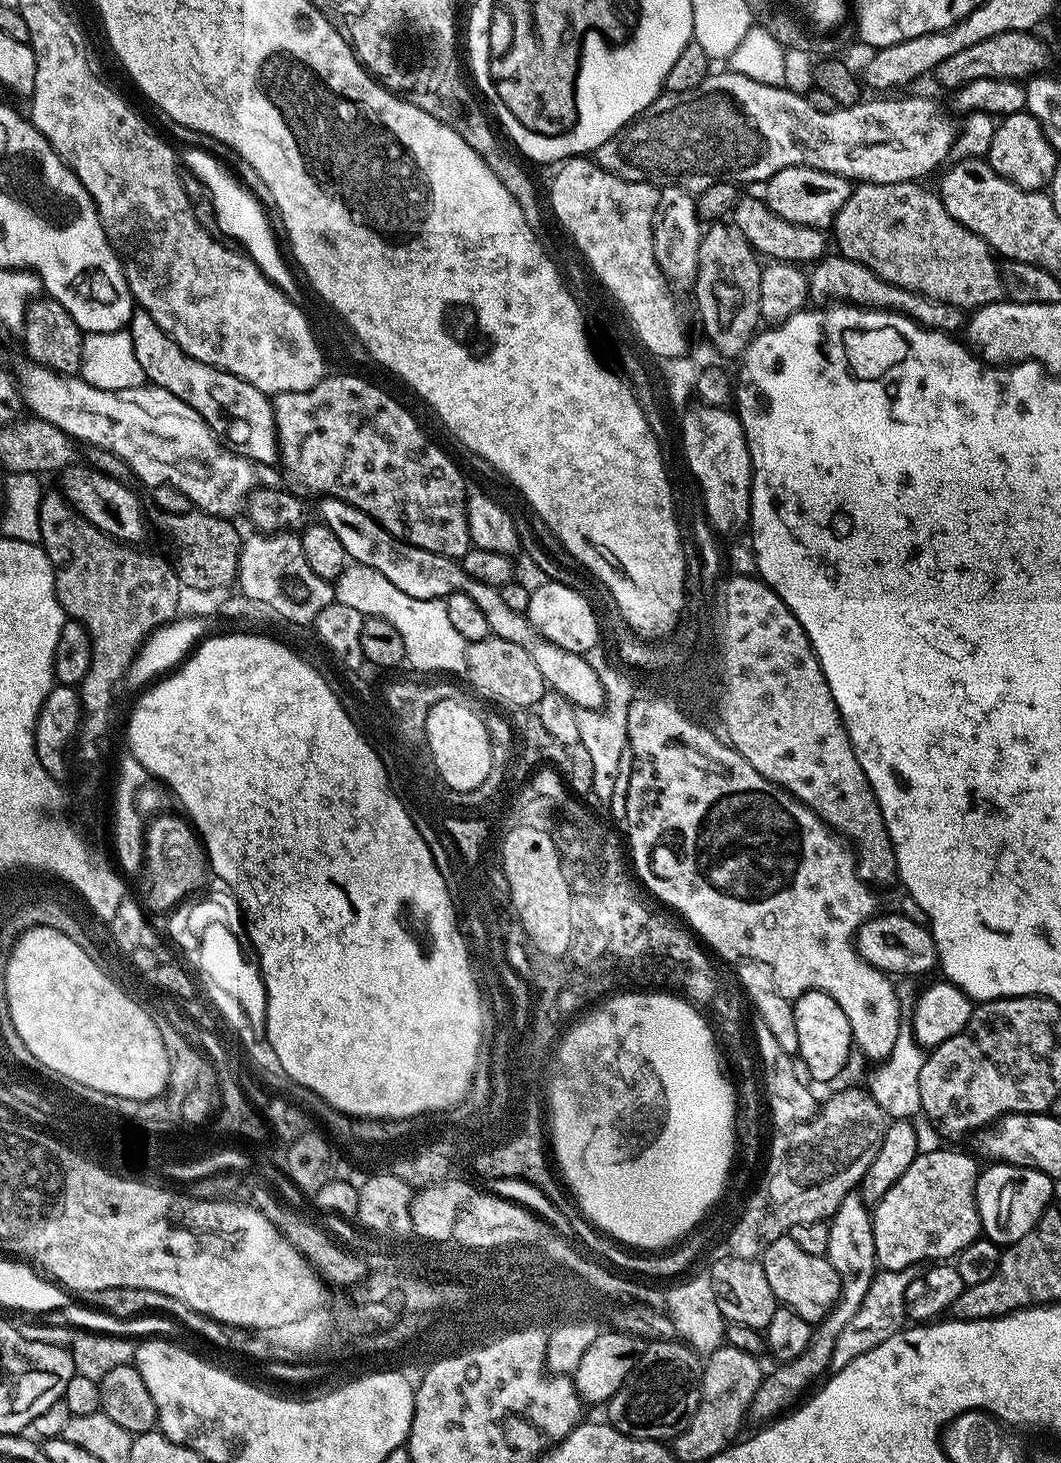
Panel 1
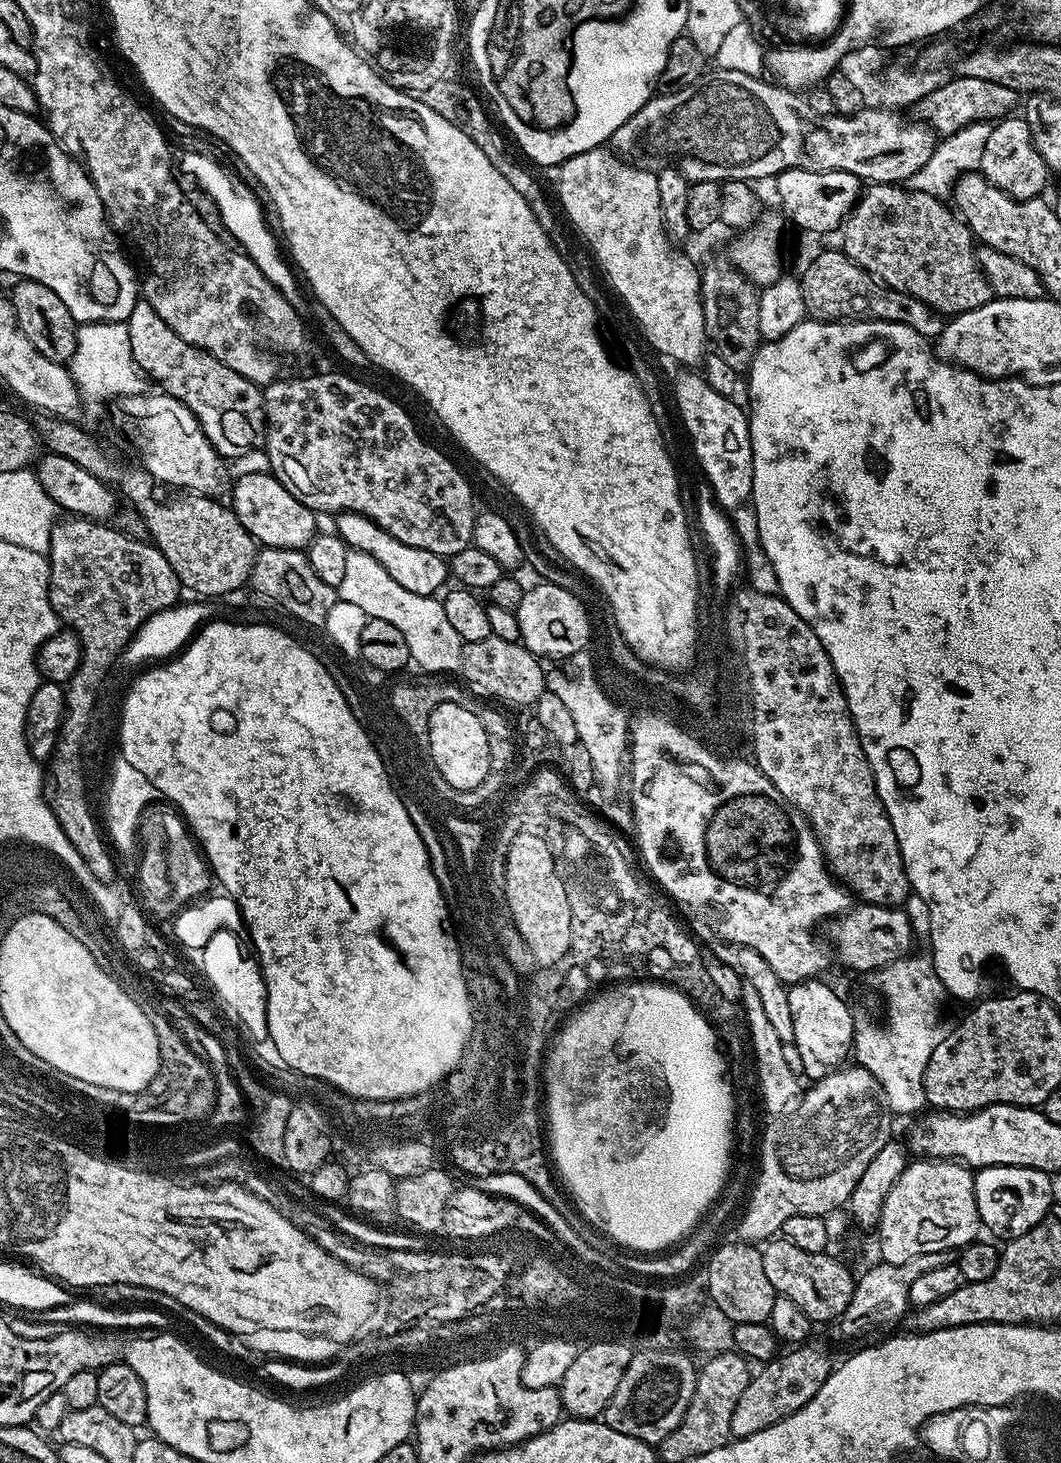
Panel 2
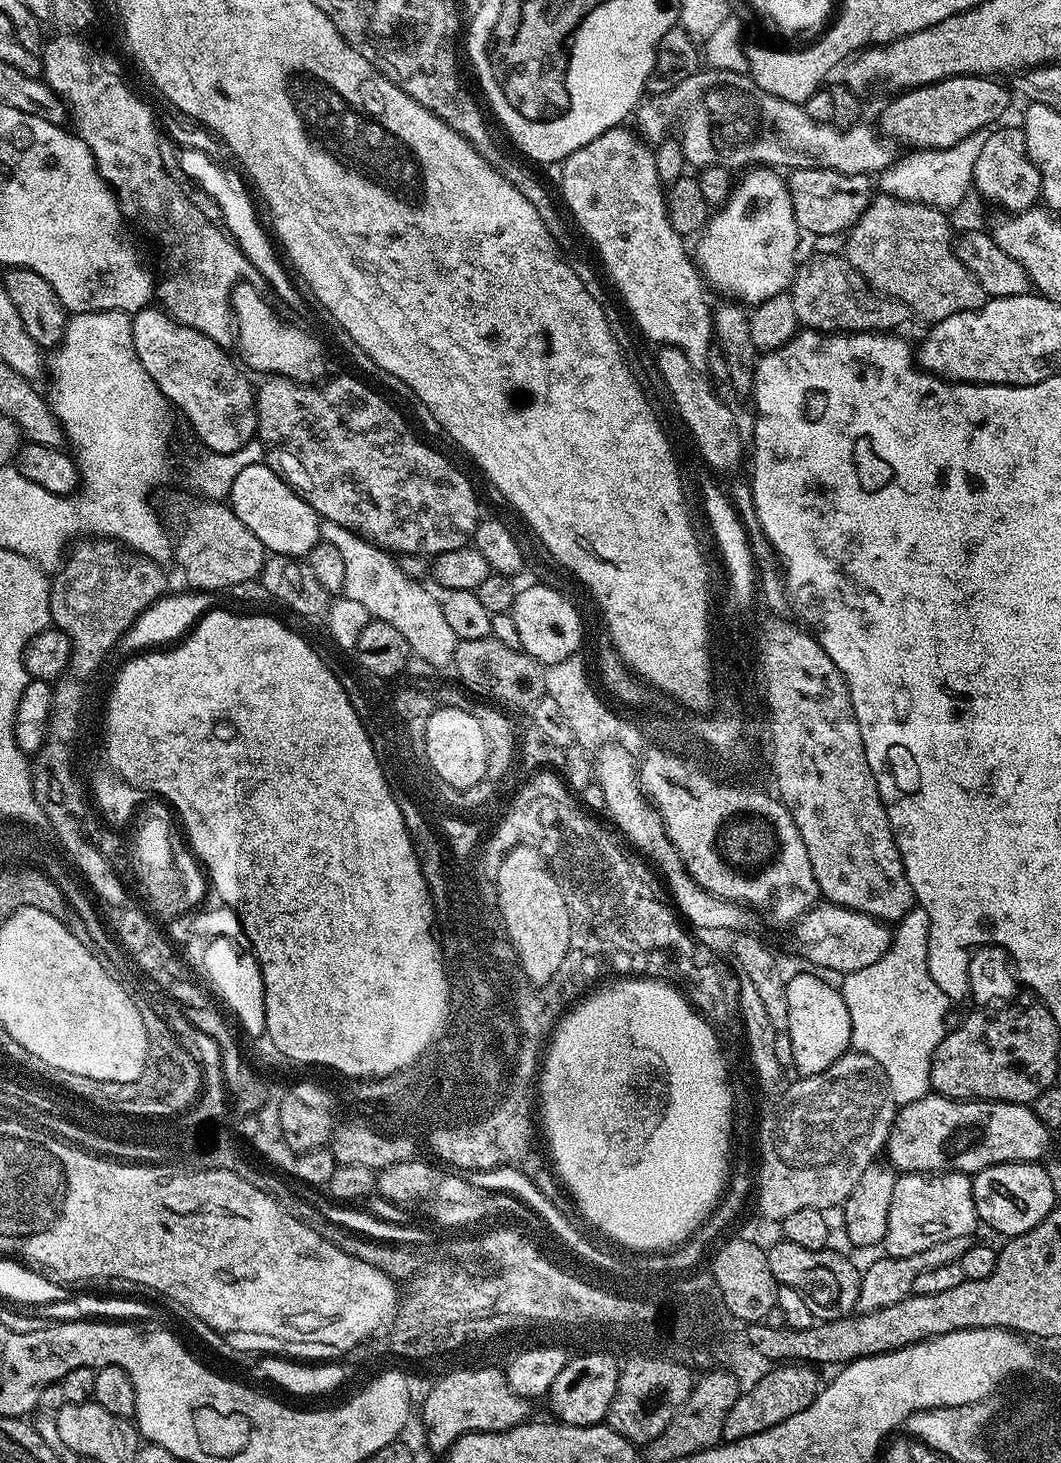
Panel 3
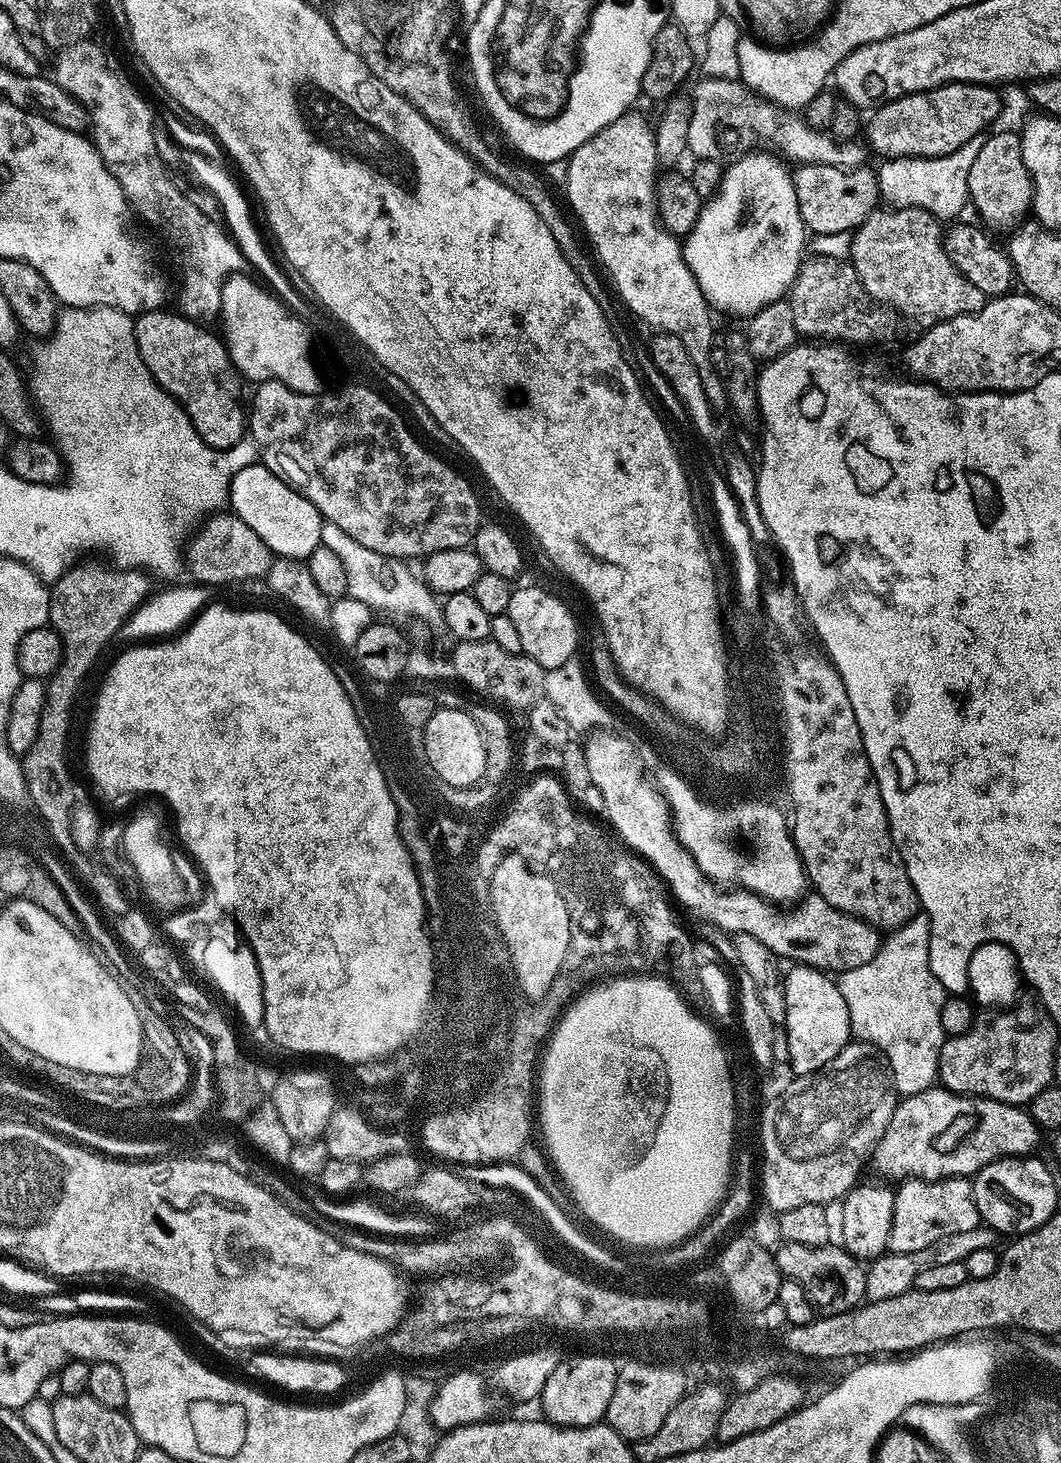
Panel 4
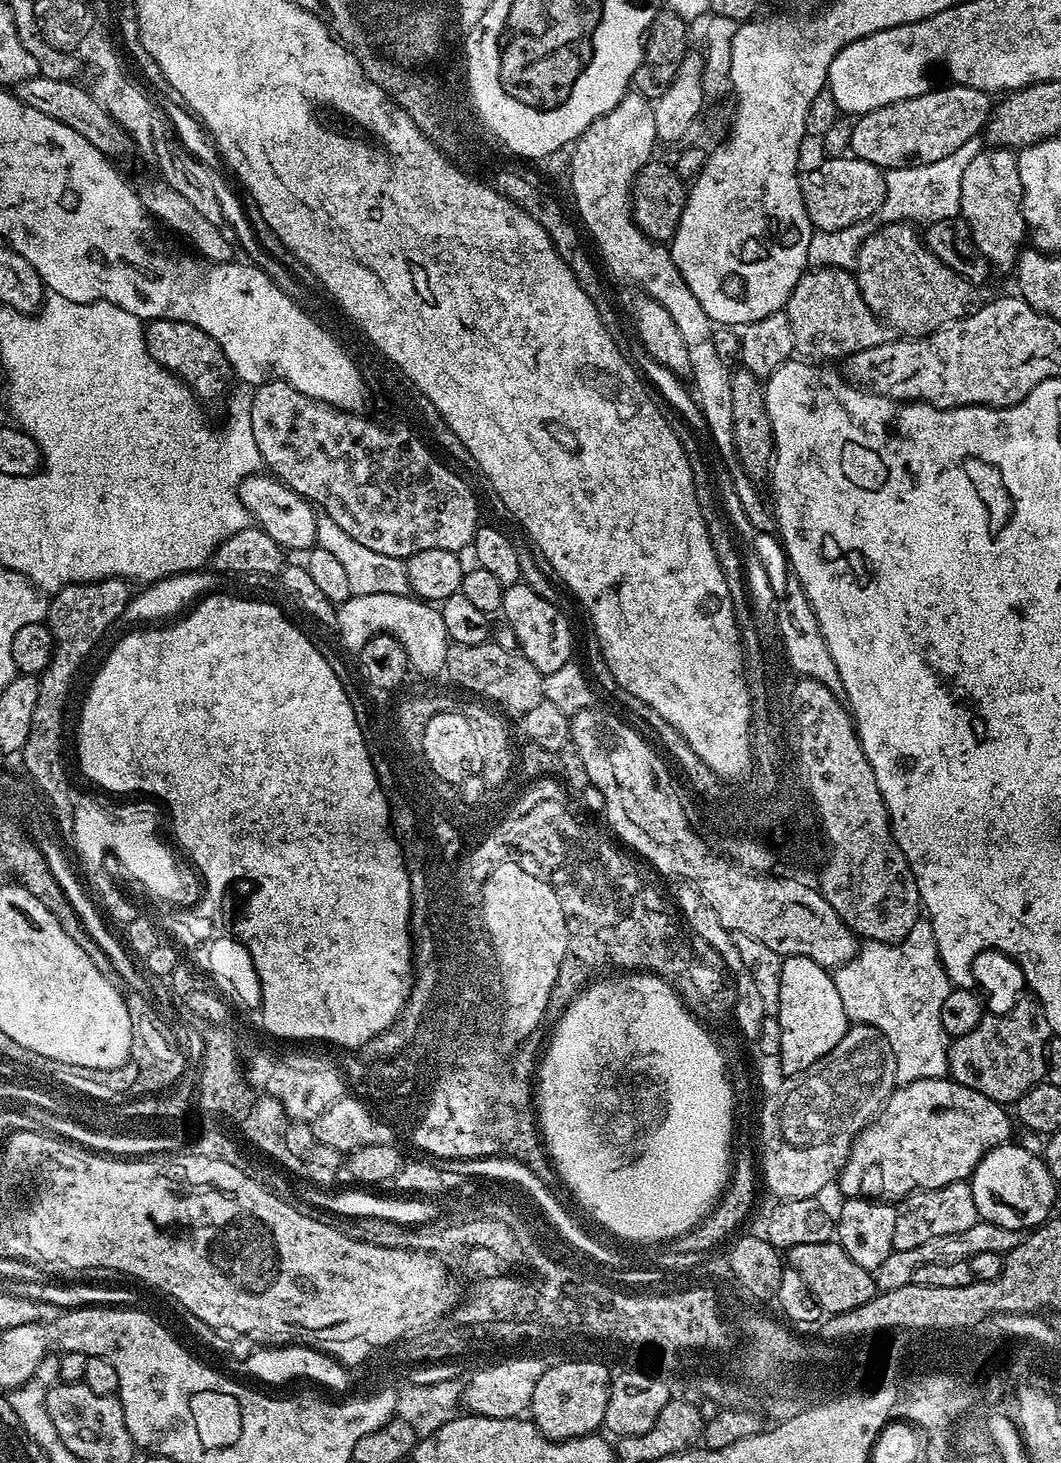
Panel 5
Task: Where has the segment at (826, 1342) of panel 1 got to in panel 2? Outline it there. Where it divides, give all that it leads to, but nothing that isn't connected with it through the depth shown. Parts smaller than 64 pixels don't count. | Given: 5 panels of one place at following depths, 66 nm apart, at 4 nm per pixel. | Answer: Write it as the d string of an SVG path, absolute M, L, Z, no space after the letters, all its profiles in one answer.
M805 1342L788 1350L788 1353L777 1355L775 1360L767 1361L761 1372L753 1375L752 1381L742 1392L738 1406L734 1408L734 1418L731 1419L732 1436L739 1438L758 1434L758 1430L766 1430L766 1426L774 1426L774 1422L782 1422L790 1414L797 1412L806 1402L822 1390L826 1378L832 1372L834 1360L828 1357L824 1348L819 1348L813 1342Z

